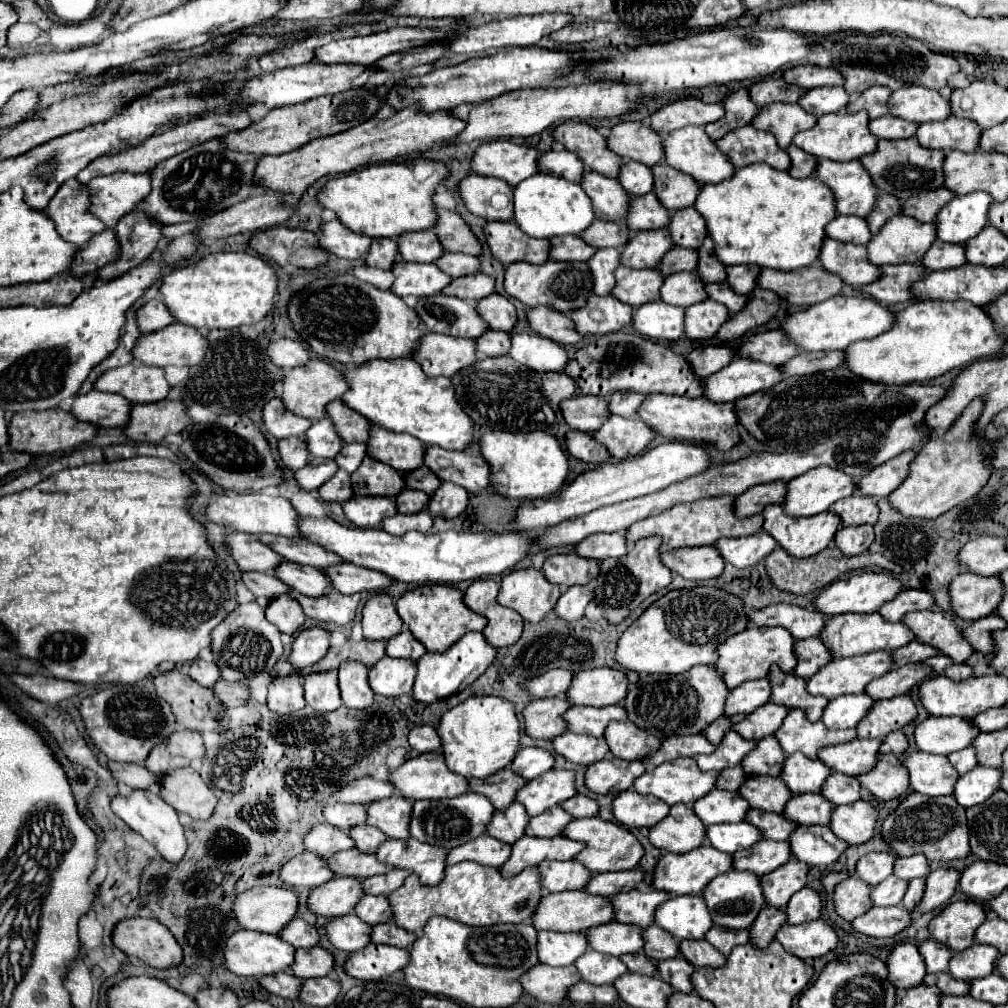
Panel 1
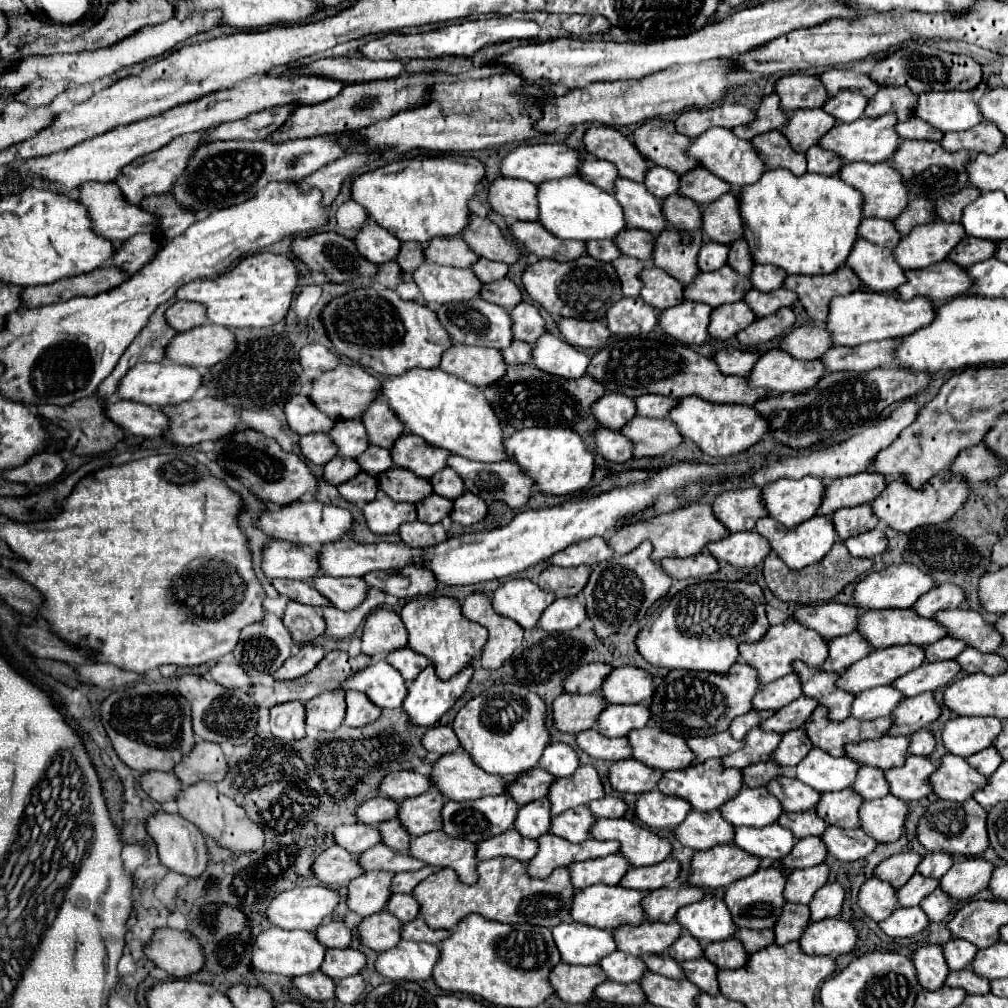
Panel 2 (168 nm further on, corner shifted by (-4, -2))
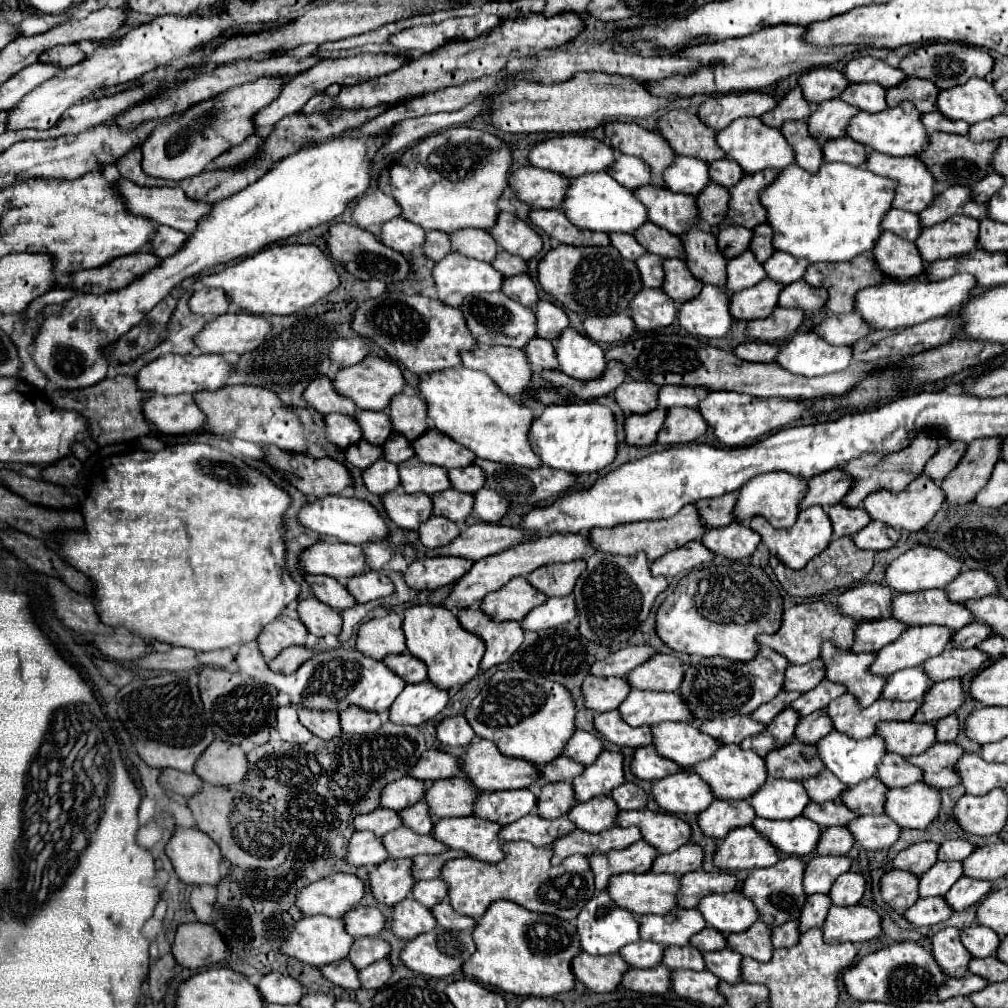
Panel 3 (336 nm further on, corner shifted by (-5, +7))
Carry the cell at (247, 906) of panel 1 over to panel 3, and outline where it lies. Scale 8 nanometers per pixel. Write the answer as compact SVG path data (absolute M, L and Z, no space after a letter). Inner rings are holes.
M332 873L296 893L296 907L302 915L342 917L364 895L364 883L350 873Z

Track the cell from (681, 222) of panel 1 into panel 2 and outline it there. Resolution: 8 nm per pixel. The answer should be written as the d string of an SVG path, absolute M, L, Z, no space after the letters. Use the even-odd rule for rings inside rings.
M729 190L719 200L703 206L703 234L705 240L729 244L743 238L743 222L737 214L737 194Z

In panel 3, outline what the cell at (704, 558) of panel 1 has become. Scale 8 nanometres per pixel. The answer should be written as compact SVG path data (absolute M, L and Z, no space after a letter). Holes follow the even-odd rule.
M692 541L692 543L686 543L684 547L674 549L674 551L662 555L660 559L656 559L650 569L654 575L678 577L704 563L710 563L712 559L714 559L714 553L710 553L710 549L706 549L700 541Z

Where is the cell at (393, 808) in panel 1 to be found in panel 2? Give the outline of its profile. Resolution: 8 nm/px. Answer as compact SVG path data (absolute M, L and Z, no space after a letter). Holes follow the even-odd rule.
M433 788L421 796L403 800L399 804L399 820L413 836L441 830L441 806L445 806L445 796Z

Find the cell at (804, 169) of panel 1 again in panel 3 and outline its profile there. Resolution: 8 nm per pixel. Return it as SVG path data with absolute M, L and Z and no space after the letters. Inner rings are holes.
M838 137L830 139L822 145L824 161L842 161L848 165L864 165L866 159L866 149L864 145L848 139L848 137Z

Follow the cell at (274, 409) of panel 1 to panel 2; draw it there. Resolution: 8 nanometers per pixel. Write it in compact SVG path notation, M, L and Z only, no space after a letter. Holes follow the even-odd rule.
M297 394L295 398L287 400L285 416L287 416L291 430L301 436L315 434L315 432L327 432L335 426L335 420L329 418L325 412L317 410L317 406L313 406L313 400L303 394Z

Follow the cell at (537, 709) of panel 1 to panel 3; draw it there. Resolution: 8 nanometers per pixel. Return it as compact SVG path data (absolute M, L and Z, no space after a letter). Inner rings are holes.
M588 675L582 683L584 707L596 713L616 709L626 699L626 693L630 693L630 687L626 685L626 679L620 677L602 679L602 677Z

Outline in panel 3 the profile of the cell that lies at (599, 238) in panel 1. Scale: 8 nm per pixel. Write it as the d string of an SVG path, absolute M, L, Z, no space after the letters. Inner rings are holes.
M646 221L642 227L638 227L634 231L634 237L642 247L646 247L648 253L654 253L658 257L682 255L682 259L684 259L684 249L682 249L678 235L672 235L670 231L658 227L650 221Z

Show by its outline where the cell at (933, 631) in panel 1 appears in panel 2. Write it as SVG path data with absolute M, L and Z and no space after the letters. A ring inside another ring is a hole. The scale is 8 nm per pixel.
M945 610L937 614L935 620L949 630L951 638L961 638L981 652L995 652L1001 646L1001 634L997 634L993 624L985 622L983 616L975 610Z

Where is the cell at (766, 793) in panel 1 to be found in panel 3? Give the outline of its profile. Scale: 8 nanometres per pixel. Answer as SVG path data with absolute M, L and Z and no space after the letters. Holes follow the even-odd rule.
M820 771L816 777L808 777L800 781L802 787L806 789L808 797L816 803L824 803L824 801L832 801L838 799L842 789L846 789L842 785L842 781L838 781L838 777L834 777L830 771Z

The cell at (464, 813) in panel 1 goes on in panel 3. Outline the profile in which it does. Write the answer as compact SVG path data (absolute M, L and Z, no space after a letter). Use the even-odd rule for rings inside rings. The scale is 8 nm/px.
M528 789L484 791L478 793L472 815L504 827L534 811L536 811L536 797Z

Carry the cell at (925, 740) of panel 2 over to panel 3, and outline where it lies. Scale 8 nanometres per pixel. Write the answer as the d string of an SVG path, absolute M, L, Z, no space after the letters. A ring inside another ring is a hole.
M948 715L940 721L934 723L934 729L936 729L936 741L938 743L948 743L948 741L954 741L956 735L958 735L958 719L956 715Z

